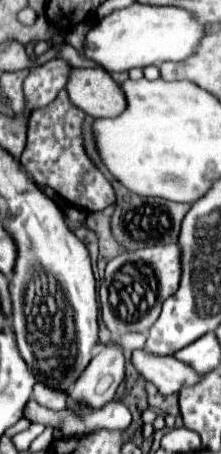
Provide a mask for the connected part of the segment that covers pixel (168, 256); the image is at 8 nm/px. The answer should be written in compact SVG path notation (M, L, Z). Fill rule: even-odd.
M153 245L137 251L127 251L117 255L107 263L105 277L99 287L101 319L113 337L123 333L147 333L149 327L159 317L161 305L179 287L181 259L179 245ZM133 297L133 305L131 305Z

